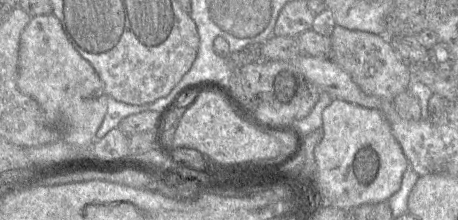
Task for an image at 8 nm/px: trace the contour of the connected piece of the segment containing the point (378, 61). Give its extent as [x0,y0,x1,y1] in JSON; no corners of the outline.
[329,25,412,100]

